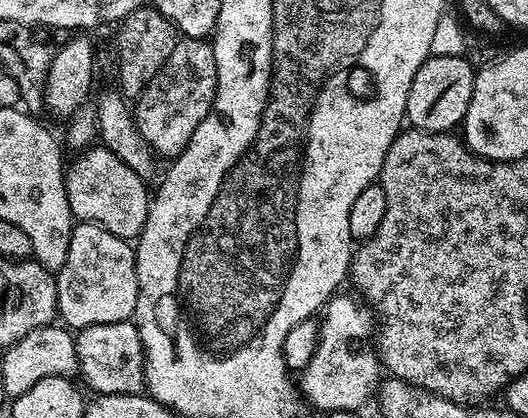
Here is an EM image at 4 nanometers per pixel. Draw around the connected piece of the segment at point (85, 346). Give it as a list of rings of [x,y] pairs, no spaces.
[[[124,320],[123,322],[100,324],[99,326],[87,326],[76,333],[75,339],[77,341],[77,353],[79,354],[79,366],[81,367],[81,371],[79,373],[80,379],[85,379],[86,382],[94,388],[94,393],[103,396],[136,396],[145,388],[145,347],[139,338],[139,330],[137,329],[136,324],[129,320]]]

